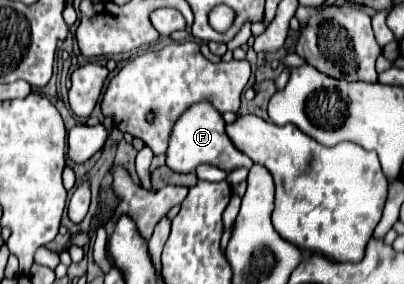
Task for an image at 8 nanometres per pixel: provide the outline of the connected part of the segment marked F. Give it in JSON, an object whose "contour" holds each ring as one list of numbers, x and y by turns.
{"contour":[[209,100,193,104,173,126,167,150,167,166,175,172,193,172,199,164,213,164,225,172,231,172,247,164,247,160,249,158,245,158,245,154,241,154,241,150,233,148,233,142,229,142,229,136,225,134,225,120,219,110,213,110]]}

